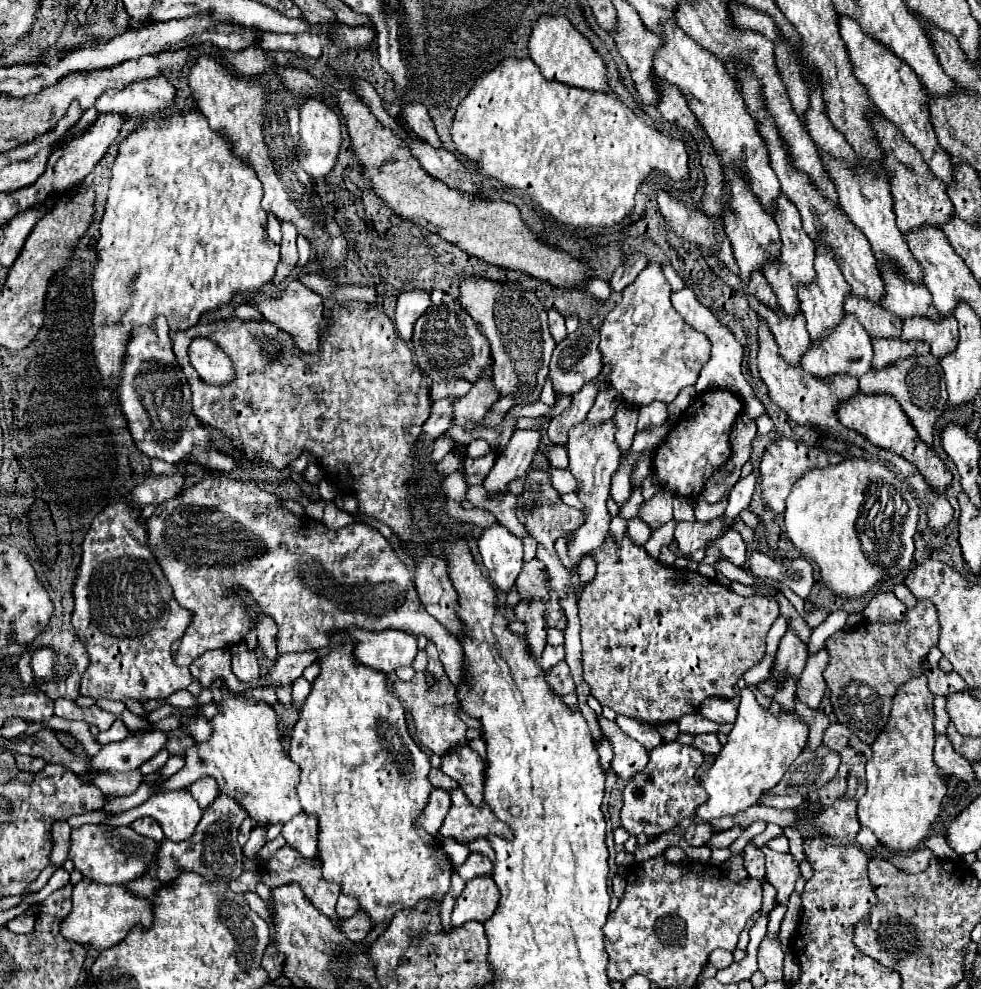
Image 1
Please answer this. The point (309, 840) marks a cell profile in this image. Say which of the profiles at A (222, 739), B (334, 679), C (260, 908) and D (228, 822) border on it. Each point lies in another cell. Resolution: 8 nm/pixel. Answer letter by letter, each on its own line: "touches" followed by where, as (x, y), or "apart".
A: touches (293, 817)
B: touches (318, 828)
C: apart
D: apart

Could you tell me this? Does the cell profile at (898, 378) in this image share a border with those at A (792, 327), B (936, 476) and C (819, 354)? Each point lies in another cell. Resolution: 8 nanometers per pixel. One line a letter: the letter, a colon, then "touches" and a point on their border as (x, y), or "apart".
A: apart
B: touches (902, 411)
C: touches (864, 372)

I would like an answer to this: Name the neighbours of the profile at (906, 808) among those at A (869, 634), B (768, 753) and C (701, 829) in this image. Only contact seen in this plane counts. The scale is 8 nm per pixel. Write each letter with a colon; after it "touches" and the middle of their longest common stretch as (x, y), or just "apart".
A: touches (891, 705)
B: apart
C: apart

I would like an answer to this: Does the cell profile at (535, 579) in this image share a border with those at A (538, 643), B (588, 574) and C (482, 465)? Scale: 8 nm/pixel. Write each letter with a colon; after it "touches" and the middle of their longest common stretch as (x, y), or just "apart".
A: touches (533, 596)
B: apart
C: apart

